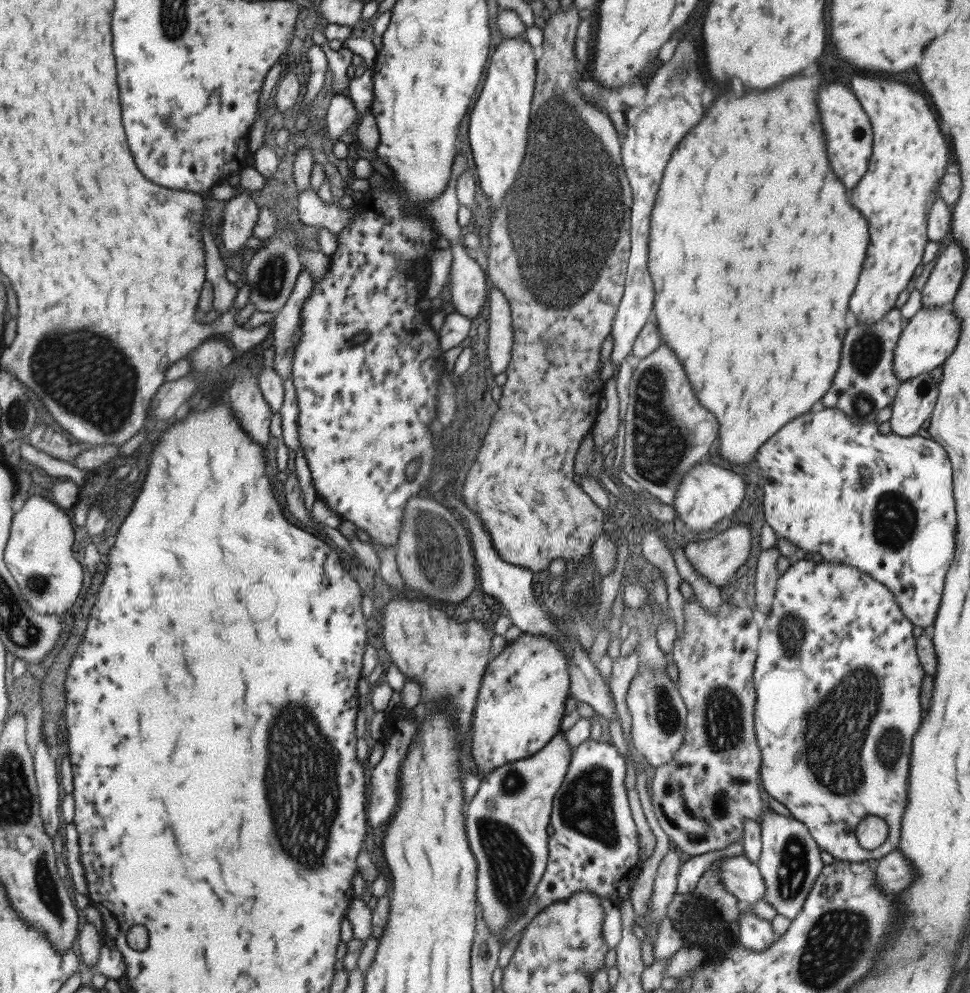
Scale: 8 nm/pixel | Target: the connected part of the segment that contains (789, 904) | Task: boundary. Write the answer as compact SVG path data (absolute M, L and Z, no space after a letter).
M776 812L760 816L761 850L756 860L764 884L763 902L767 902L777 915L793 919L802 909L823 862L819 857L820 848L809 834L807 827L794 818L781 816Z

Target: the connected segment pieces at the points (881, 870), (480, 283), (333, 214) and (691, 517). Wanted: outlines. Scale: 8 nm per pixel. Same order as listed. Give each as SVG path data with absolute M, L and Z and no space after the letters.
M896 850L875 860L873 871L876 886L883 894L898 893L916 877L914 868Z
M455 236L450 237L450 242L451 266L446 283L450 305L454 312L471 320L477 318L485 306L485 273Z
M307 188L301 191L297 198L297 217L299 221L307 226L316 226L316 228L325 228L331 234L337 236L343 228L346 228L352 220L352 208L339 208L336 204L323 204L315 190Z
M704 459L689 468L678 484L672 507L675 517L691 532L702 533L711 530L715 524L737 510L745 494L743 480L723 467Z

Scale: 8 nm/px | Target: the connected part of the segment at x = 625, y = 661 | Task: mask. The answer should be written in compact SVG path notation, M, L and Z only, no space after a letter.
M636 651L630 653L627 657L619 656L611 667L611 680L608 684L608 690L612 694L612 701L617 712L617 720L620 724L623 737L627 744L631 746L631 754L635 756L634 748L631 744L629 730L631 730L631 717L625 706L625 694L627 688L637 671Z

